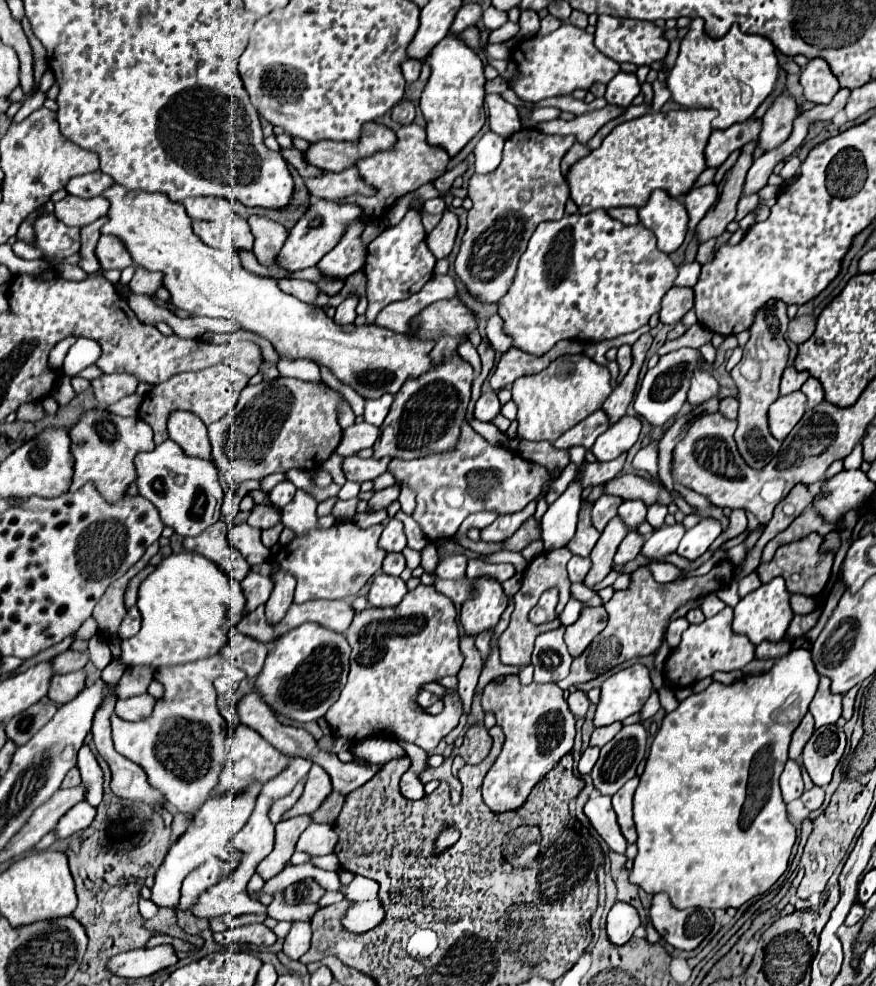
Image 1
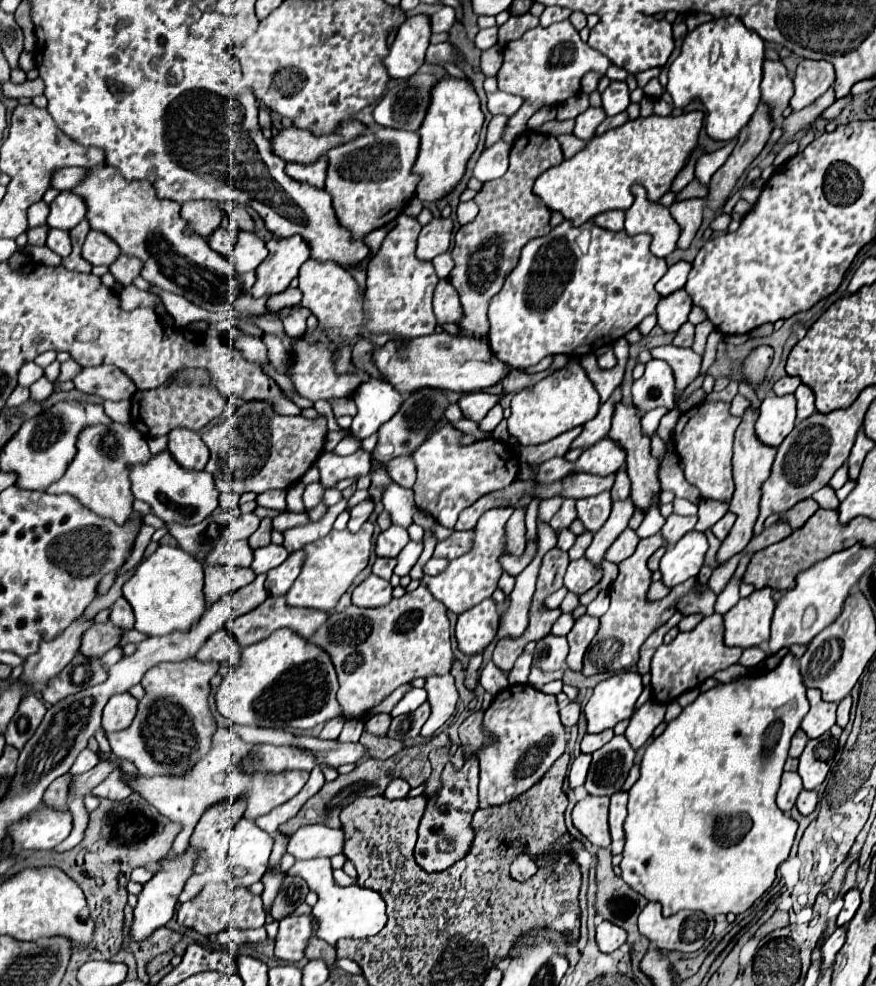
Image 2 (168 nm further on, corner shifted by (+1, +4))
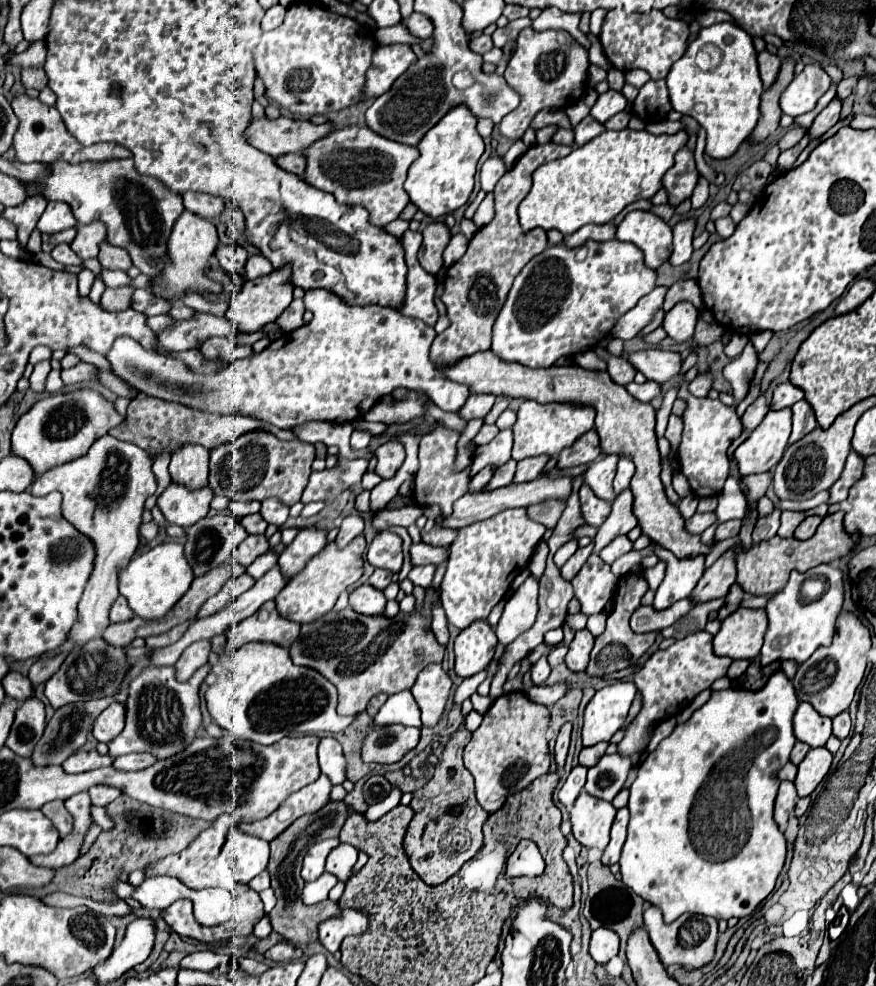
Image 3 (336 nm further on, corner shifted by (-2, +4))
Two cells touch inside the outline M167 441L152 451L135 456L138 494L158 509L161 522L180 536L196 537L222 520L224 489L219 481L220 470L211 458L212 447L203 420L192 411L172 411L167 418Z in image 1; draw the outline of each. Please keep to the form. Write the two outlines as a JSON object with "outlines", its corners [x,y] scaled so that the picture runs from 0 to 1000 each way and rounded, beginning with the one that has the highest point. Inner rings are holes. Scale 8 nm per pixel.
{"outlines":[[[[196,417],[189,430],[192,444],[223,465],[242,467],[242,453],[237,445],[237,436],[232,426],[219,417]]],[[[191,444],[174,457],[163,457],[154,462],[155,491],[158,501],[180,516],[184,529],[196,534],[205,544],[224,545],[253,527],[256,496],[250,488],[251,477],[242,467],[212,461],[202,449]]]]}

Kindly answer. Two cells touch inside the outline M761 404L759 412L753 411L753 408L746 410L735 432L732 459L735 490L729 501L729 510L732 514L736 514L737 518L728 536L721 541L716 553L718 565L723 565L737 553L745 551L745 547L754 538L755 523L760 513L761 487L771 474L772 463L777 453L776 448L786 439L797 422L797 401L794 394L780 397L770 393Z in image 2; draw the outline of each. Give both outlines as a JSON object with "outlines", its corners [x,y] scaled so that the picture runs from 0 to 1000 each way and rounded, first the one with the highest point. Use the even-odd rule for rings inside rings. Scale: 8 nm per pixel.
{"outlines":[[[[879,399],[869,410],[861,430],[861,439],[868,449],[887,454],[910,428],[909,404],[906,400],[890,403]]],[[[854,414],[850,421],[847,422],[846,429],[839,438],[837,448],[838,463],[836,466],[839,497],[834,508],[832,508],[832,517],[836,521],[840,521],[841,525],[831,544],[823,549],[824,551],[817,561],[820,573],[825,573],[841,561],[850,559],[850,555],[853,555],[858,546],[861,546],[862,530],[868,520],[866,512],[870,505],[869,494],[880,481],[881,470],[884,470],[884,465],[886,463],[886,454],[877,453],[872,451],[872,449],[868,449],[861,439],[861,430],[864,424],[864,418],[860,417],[860,414]]]]}

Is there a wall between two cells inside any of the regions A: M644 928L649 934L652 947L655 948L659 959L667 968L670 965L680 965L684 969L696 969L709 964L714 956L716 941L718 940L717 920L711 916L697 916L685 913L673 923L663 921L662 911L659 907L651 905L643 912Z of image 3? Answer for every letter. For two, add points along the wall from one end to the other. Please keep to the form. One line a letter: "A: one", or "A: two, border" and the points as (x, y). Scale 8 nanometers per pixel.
A: one

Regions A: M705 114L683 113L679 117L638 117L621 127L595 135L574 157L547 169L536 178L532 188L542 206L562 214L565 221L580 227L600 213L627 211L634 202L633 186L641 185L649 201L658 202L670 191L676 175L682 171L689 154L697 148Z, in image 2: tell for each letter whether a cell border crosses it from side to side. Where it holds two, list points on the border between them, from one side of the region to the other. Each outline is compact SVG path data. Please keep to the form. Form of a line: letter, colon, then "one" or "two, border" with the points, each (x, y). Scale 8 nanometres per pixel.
A: one

